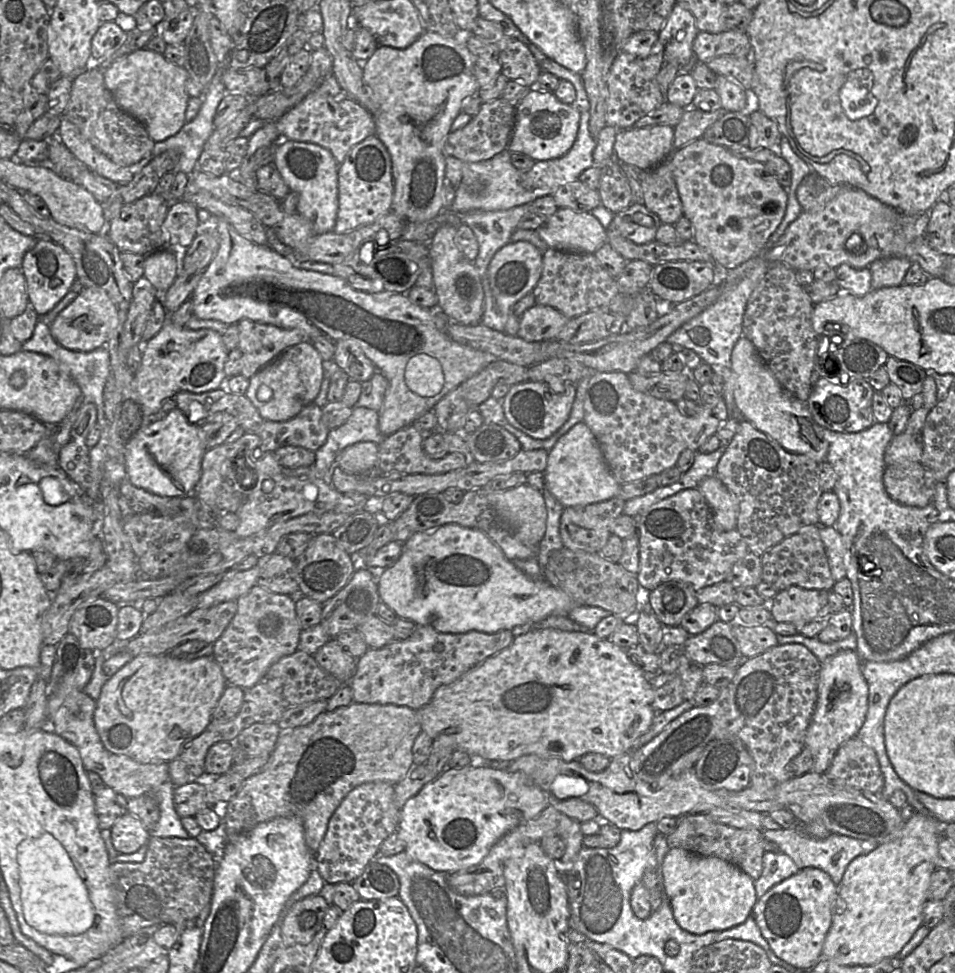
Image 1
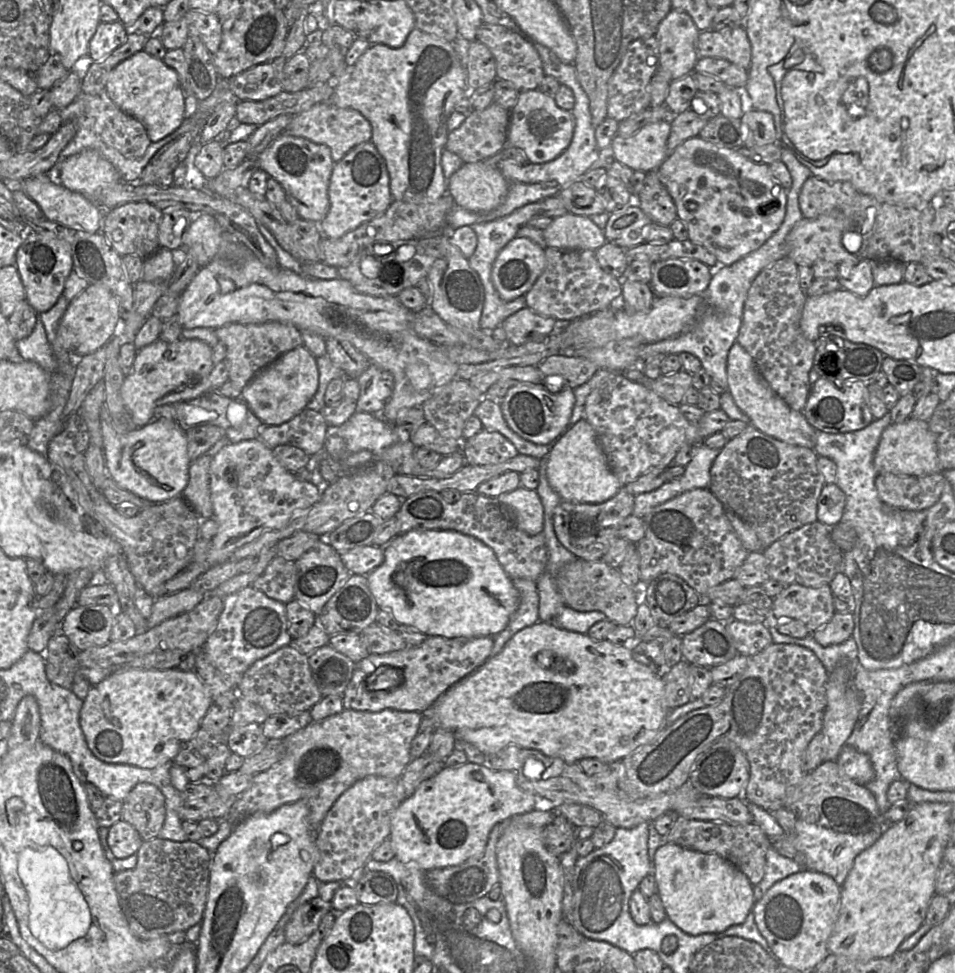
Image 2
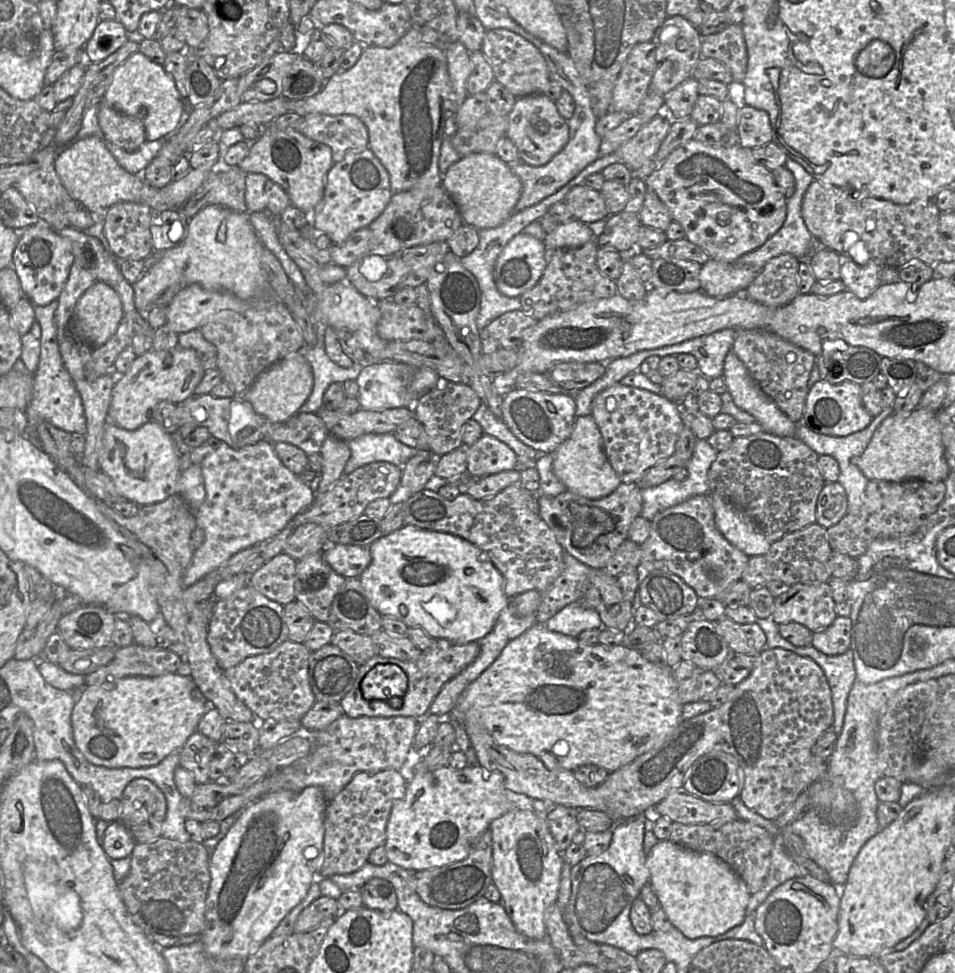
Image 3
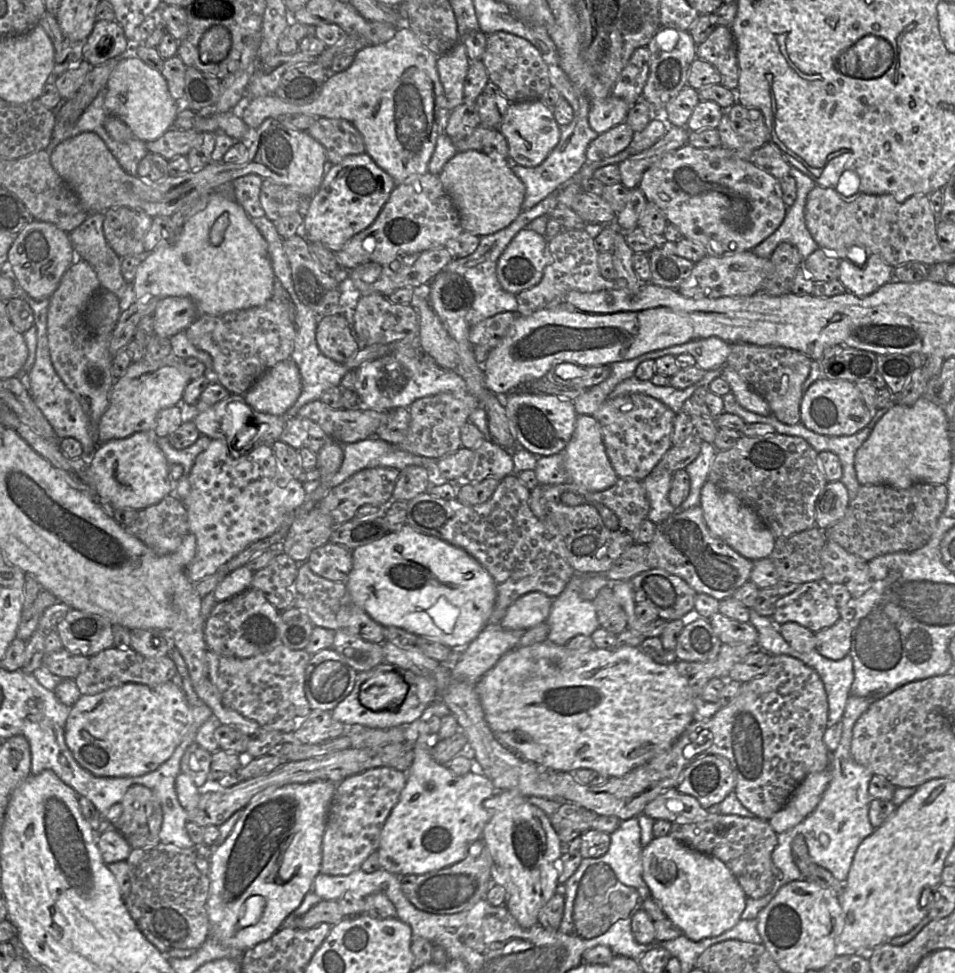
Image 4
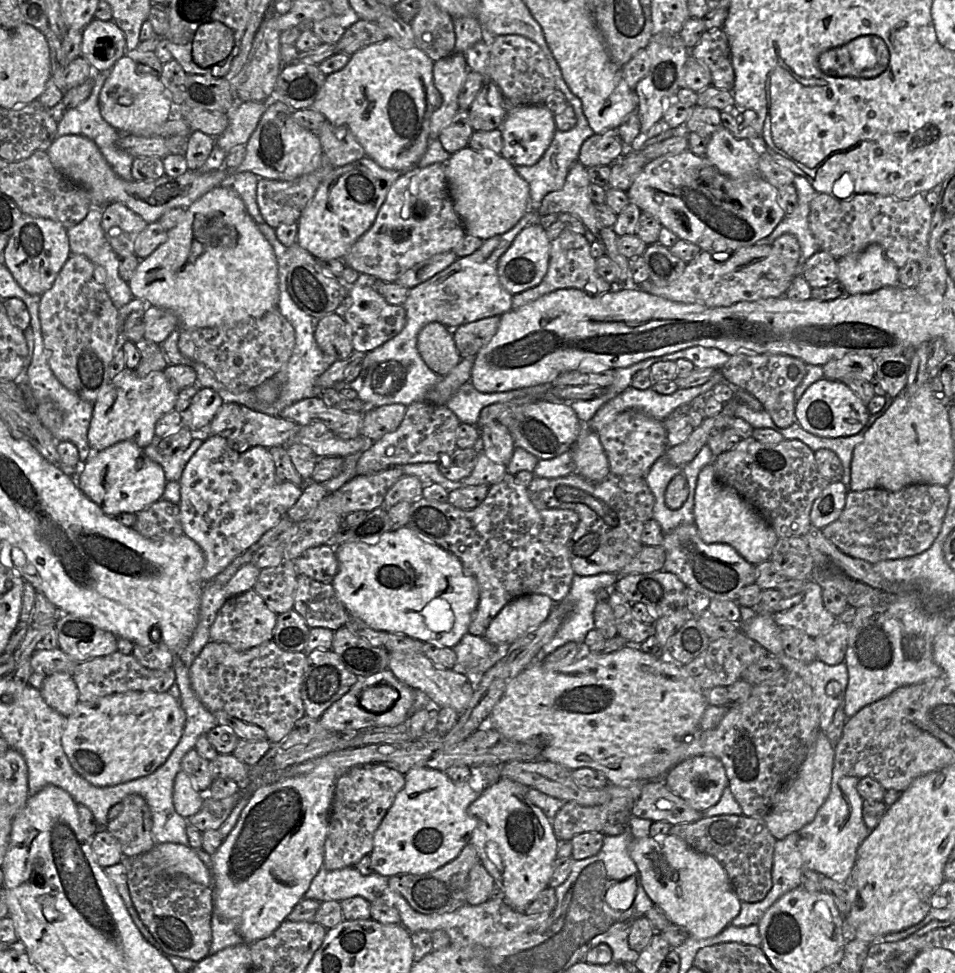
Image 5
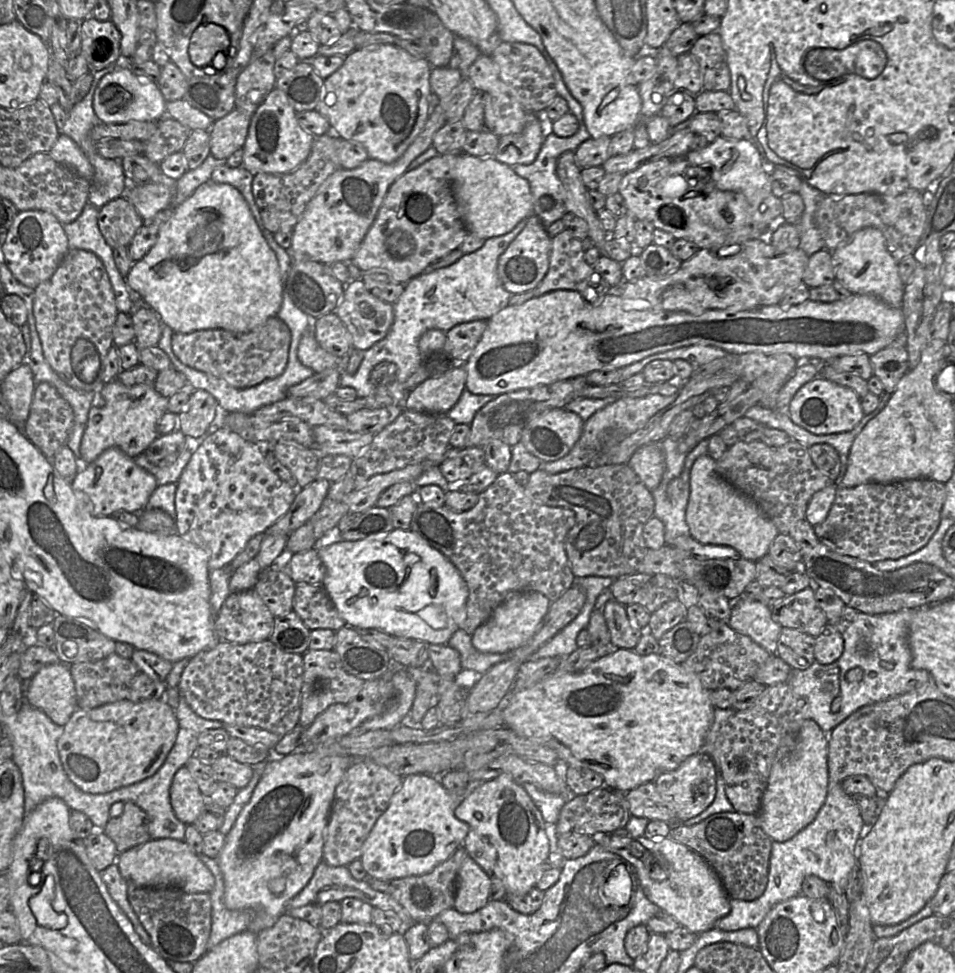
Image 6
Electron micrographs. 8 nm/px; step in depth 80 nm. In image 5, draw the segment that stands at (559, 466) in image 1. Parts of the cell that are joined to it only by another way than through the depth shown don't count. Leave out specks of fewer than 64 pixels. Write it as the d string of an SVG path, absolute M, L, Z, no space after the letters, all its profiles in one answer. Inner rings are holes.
M582 424L573 449L576 473L591 482L600 482L610 474L608 457L599 434L589 424Z

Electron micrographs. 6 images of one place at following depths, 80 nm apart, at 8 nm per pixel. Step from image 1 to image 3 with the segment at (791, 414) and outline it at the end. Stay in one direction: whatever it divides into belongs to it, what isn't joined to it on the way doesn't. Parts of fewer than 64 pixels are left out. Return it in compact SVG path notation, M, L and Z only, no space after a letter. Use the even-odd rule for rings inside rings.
M732 349L725 358L723 379L736 406L754 416L765 432L794 437L797 424L762 391Z

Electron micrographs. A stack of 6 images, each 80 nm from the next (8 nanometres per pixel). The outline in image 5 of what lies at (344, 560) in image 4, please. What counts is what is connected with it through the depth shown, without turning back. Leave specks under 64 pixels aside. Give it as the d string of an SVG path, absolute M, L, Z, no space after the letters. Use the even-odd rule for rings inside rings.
M324 544L307 549L294 560L297 572L322 583L331 583L338 572L335 546Z

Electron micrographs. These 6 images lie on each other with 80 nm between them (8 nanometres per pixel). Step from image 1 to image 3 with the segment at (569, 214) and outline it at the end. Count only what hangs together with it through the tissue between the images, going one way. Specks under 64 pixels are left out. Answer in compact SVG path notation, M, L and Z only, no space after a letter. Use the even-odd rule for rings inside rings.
M573 219L546 234L544 244L546 249L576 248L594 239L595 236L588 224Z

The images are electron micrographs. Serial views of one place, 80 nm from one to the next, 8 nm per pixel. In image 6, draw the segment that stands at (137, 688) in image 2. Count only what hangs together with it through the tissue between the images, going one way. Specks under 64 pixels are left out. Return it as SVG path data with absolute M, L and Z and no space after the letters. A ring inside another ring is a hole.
M164 699L119 700L92 709L77 708L63 727L63 733L57 740L63 769L80 790L91 794L111 792L155 774L173 747L178 733L175 710Z

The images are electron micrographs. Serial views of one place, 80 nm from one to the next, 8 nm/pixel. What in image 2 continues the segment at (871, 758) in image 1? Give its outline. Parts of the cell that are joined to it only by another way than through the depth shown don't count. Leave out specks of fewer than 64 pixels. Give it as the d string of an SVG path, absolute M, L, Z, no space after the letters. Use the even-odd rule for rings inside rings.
M845 744L836 760L841 773L858 785L866 786L875 777L869 756Z

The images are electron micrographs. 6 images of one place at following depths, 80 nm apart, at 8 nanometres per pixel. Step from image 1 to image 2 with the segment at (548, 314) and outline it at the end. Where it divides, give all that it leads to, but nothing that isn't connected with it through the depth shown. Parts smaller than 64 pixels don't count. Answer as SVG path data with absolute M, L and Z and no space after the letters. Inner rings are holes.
M525 307L506 318L501 326L507 340L513 345L523 345L531 341L541 341L556 328L557 320L541 316Z

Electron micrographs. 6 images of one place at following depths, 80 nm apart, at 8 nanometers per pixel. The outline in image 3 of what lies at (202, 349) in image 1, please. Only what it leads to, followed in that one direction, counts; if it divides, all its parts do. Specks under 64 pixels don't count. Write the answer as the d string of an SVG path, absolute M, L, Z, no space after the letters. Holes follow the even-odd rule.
M176 346L162 351L151 349L141 356L136 356L129 370L116 379L108 420L121 429L134 431L154 420L154 411L160 402L178 404L190 399L205 375L200 355L202 354L193 349Z

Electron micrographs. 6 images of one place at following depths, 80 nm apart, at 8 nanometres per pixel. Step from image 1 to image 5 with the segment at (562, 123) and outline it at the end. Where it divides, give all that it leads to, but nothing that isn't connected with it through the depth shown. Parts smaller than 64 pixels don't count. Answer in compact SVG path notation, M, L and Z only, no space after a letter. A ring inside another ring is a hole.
M545 105L511 106L501 125L503 148L500 155L513 166L533 166L550 146L556 130L554 114Z

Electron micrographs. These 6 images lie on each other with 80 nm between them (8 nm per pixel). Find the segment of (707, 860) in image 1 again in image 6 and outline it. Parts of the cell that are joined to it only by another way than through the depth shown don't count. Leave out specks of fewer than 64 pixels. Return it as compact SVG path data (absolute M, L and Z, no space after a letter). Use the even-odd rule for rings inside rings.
M597 833L592 836L596 844L605 850L621 856L635 870L646 897L661 910L671 915L679 924L695 934L709 931L715 927L717 920L726 916L730 910L730 898L723 888L721 880L710 864L698 853L678 843L668 836L649 839L645 836L618 836L614 833Z

